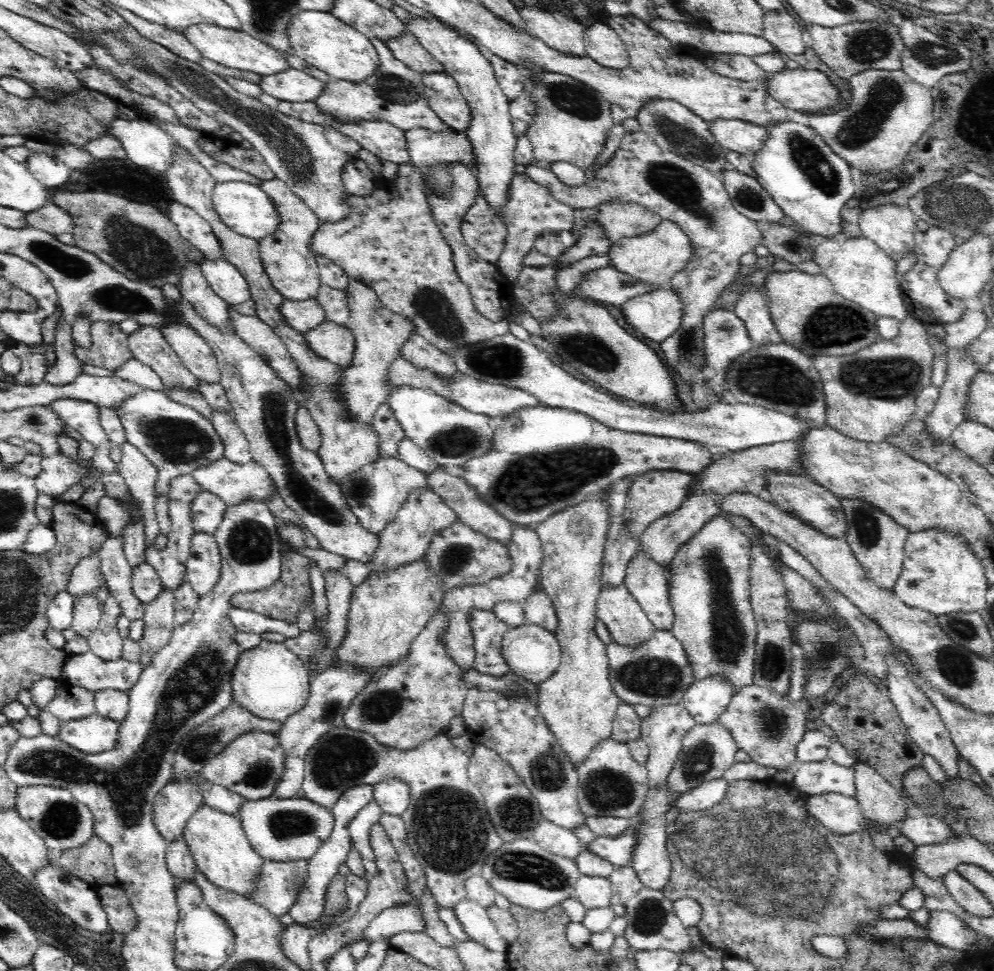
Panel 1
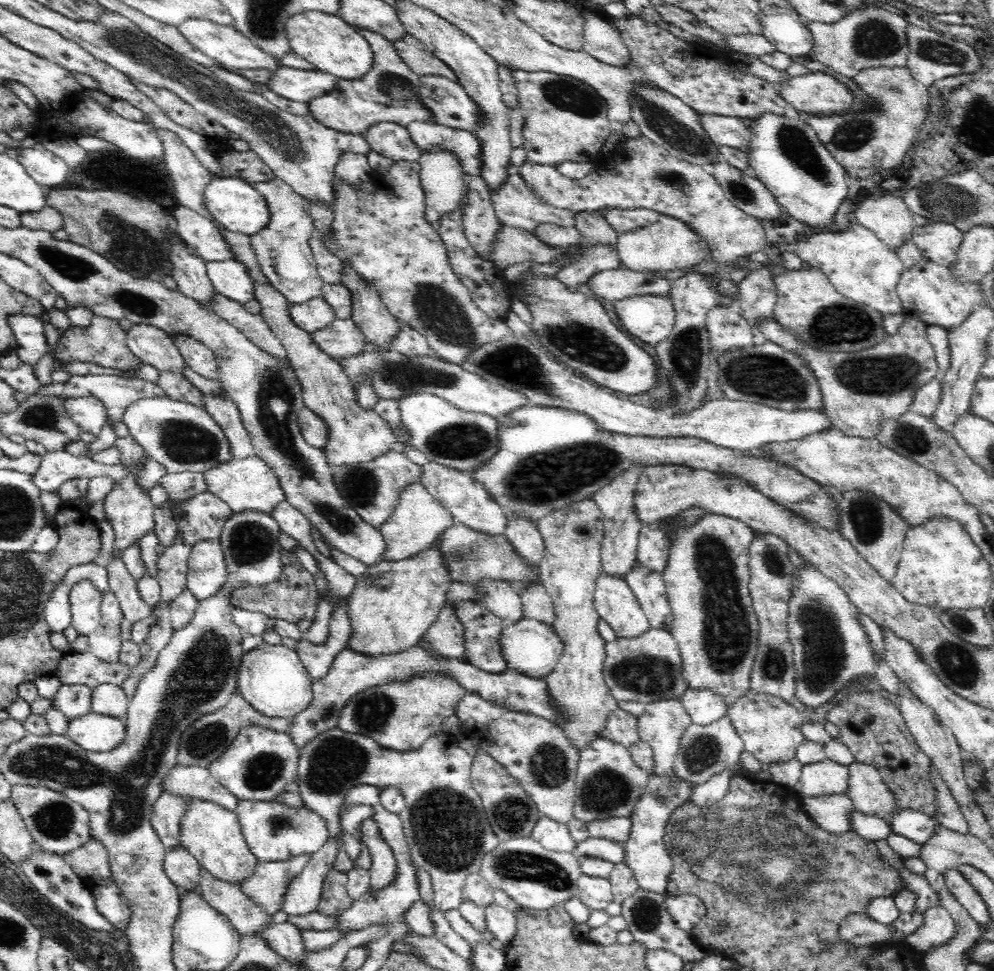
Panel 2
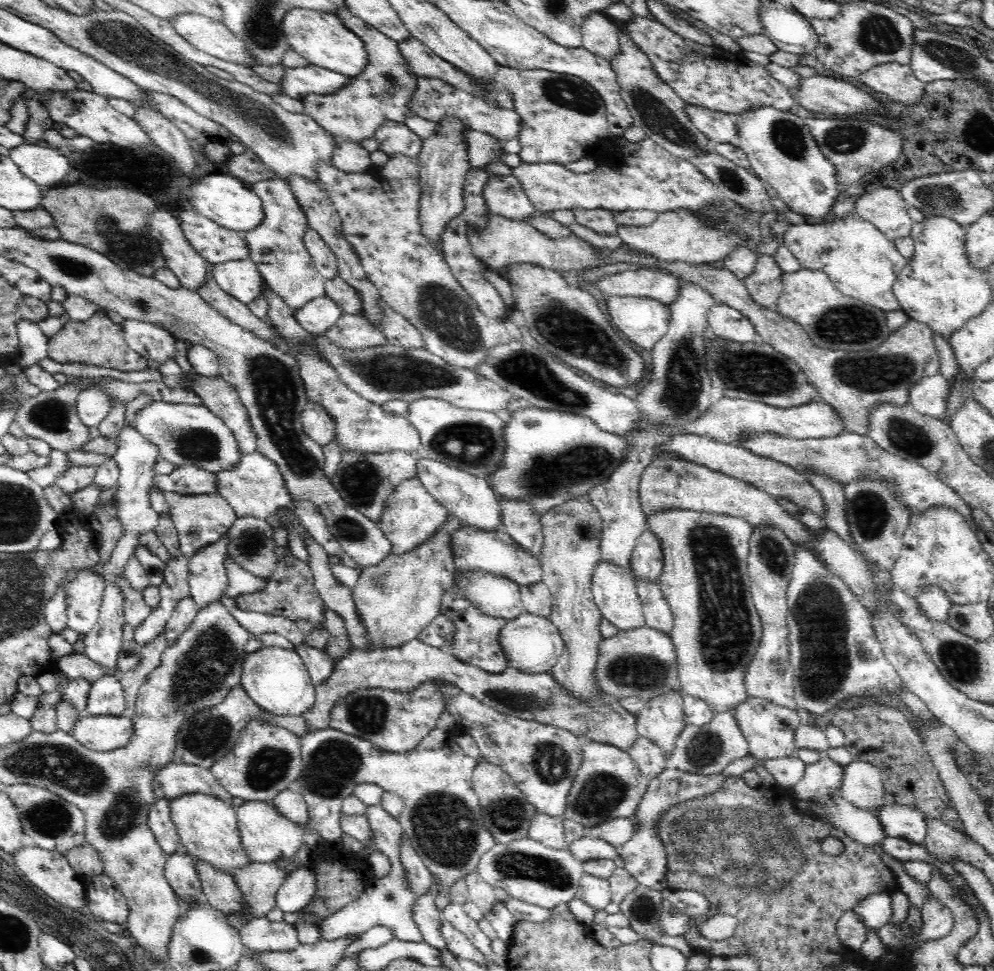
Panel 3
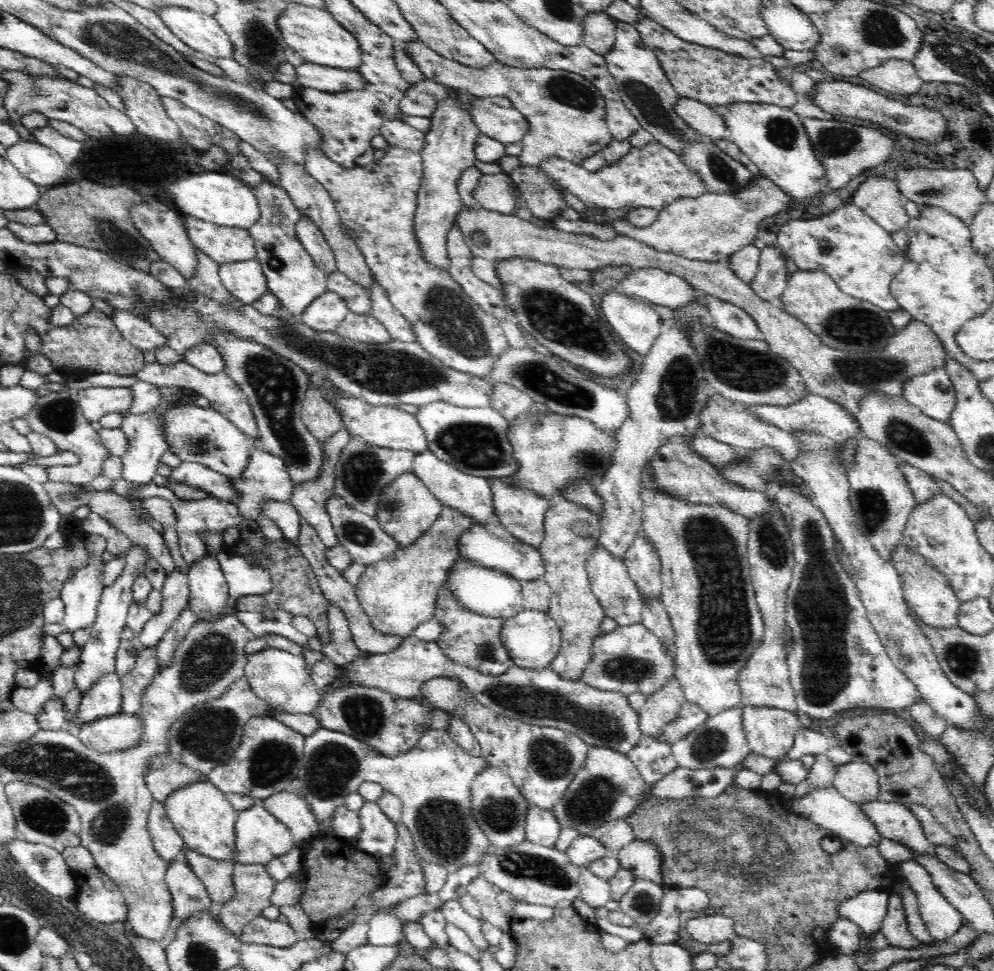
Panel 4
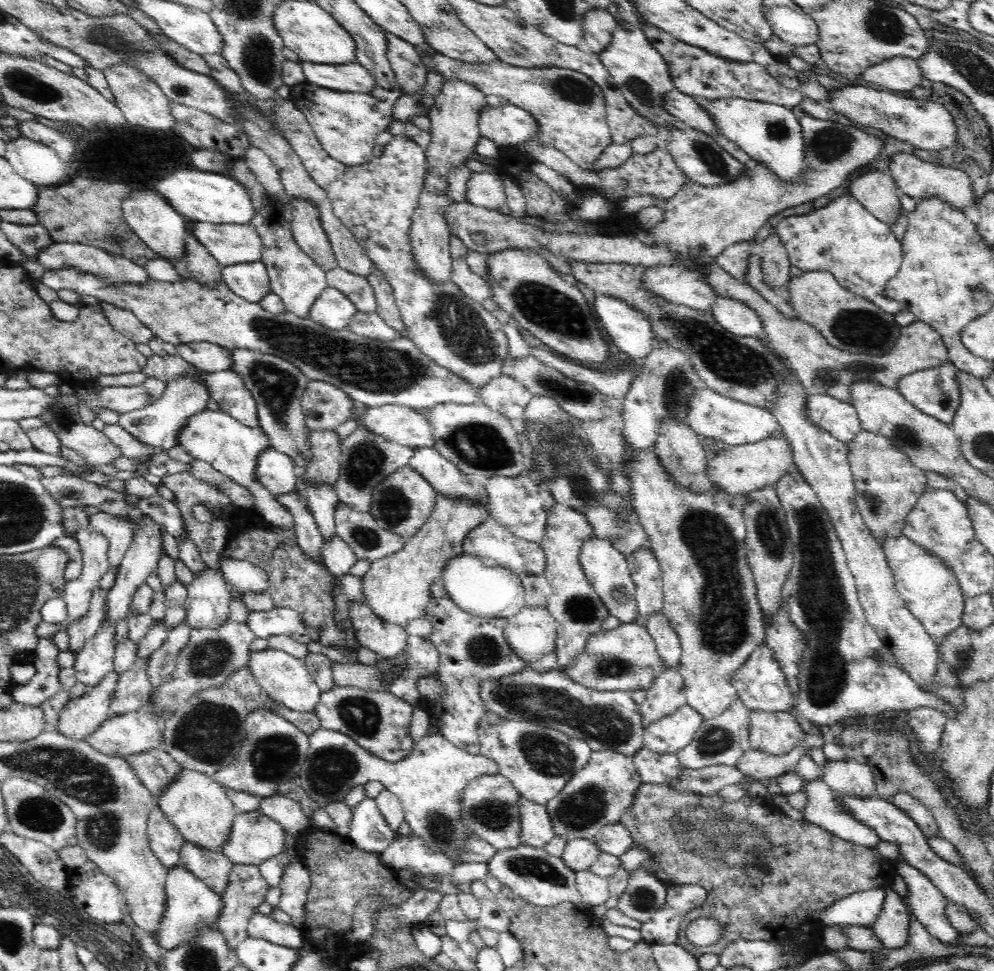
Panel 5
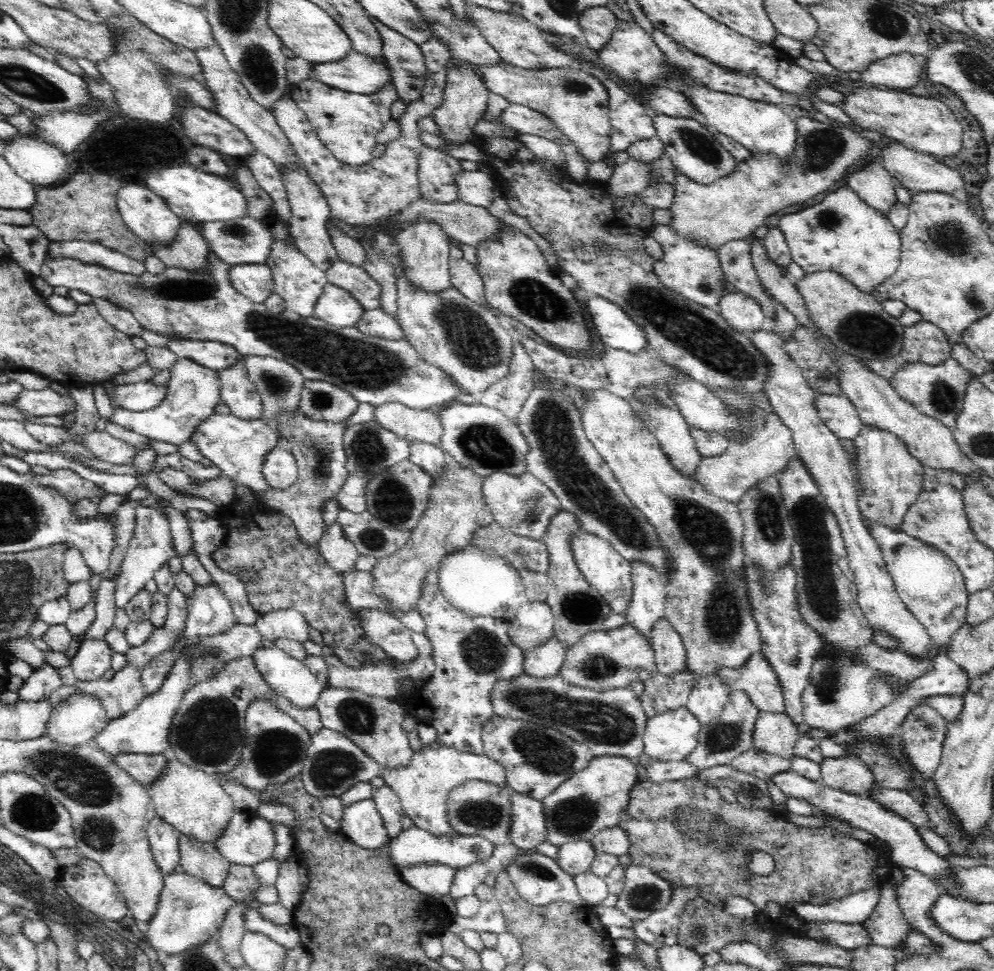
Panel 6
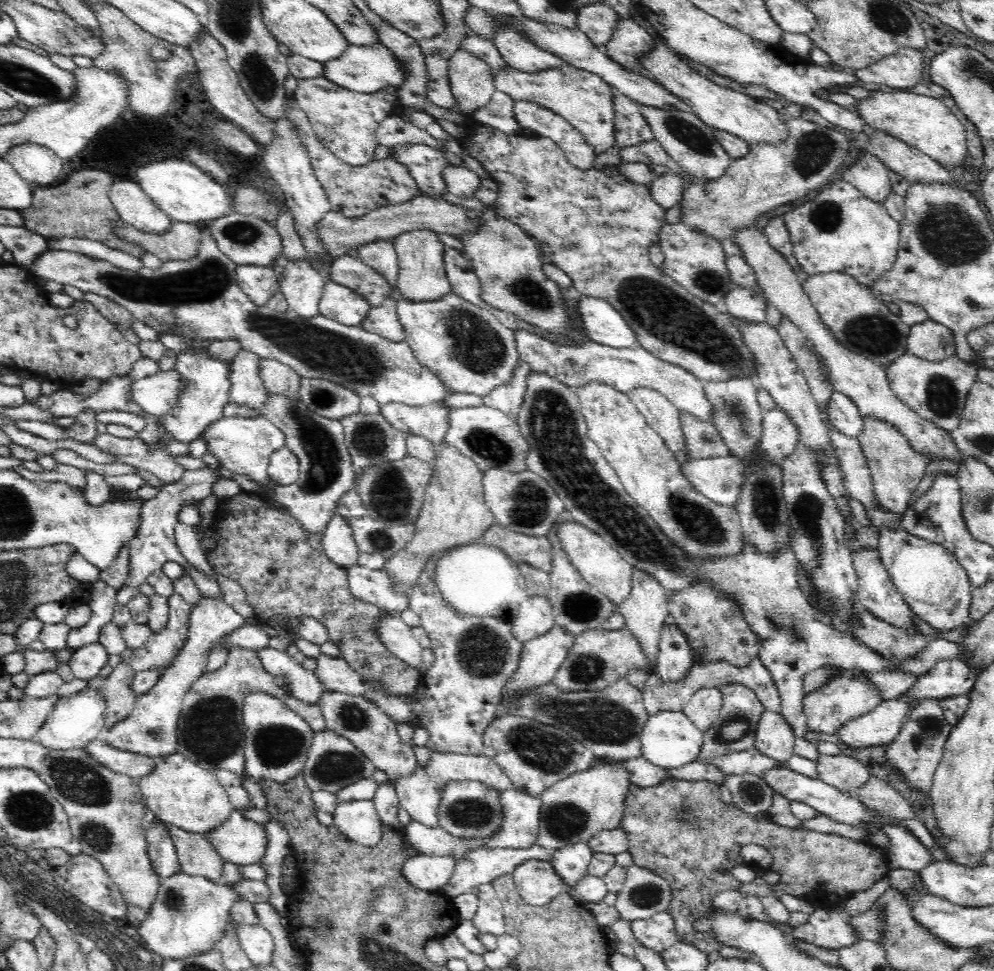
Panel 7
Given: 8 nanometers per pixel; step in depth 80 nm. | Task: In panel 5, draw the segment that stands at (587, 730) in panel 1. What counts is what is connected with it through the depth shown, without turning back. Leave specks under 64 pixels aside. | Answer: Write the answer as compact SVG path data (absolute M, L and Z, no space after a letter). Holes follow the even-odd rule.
M556 504L556 506L552 508L552 512L548 514L548 525L544 538L540 544L546 553L546 570L544 573L552 587L545 607L557 620L555 648L556 653L558 653L558 659L560 659L561 668L559 671L564 670L566 665L571 663L572 659L575 659L575 656L583 649L587 638L591 634L603 630L604 619L609 615L606 605L601 601L598 593L589 583L579 563L579 546L584 544L588 538L594 538L594 533L592 533L592 529L590 529L590 525L586 523L586 519L583 518L583 514L561 504Z

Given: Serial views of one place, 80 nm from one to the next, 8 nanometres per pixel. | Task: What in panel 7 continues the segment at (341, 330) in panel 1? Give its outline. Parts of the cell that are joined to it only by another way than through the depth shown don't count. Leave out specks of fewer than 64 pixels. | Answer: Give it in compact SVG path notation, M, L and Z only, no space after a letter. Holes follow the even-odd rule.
M400 296L389 297L380 306L373 306L360 326L368 332L378 333L392 342L404 342L404 325L397 311Z

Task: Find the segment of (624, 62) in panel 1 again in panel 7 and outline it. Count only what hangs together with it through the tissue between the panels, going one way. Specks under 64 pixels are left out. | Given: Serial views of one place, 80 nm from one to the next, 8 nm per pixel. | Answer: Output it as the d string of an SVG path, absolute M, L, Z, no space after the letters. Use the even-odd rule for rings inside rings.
M605 1L582 5L577 12L577 27L590 37L594 45L603 48L614 34L619 14Z

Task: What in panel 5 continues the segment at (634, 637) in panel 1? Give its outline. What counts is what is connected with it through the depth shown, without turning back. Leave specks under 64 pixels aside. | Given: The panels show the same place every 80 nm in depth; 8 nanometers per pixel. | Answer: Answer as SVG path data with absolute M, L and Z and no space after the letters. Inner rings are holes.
M594 537L588 538L584 544L579 546L579 563L589 583L606 605L609 614L620 618L622 623L632 623L636 616L636 589L626 557L618 552L610 542Z

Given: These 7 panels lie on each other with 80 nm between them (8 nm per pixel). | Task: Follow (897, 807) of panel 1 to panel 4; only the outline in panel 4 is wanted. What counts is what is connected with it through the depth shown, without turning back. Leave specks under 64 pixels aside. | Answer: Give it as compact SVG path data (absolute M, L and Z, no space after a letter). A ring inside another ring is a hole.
M850 761L835 768L831 785L848 800L860 804L877 799L878 775L867 762Z

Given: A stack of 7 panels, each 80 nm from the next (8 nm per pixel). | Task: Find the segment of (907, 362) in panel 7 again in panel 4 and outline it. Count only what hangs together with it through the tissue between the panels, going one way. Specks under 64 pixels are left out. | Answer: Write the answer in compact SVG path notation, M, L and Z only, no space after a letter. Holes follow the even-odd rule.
M946 367L911 376L902 385L903 398L925 416L947 423L957 404L957 393Z

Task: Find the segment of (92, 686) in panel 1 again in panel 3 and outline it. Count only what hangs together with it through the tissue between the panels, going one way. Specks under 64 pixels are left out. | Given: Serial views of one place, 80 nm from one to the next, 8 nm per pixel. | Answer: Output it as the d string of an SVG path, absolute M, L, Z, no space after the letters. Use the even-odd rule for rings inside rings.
M73 653L58 658L55 669L62 672L68 681L76 680L76 678L84 678L90 681L90 684L98 680L98 678L102 678L102 676L120 673L117 668L114 668L112 671L102 669L102 666L91 662L91 660L83 654Z

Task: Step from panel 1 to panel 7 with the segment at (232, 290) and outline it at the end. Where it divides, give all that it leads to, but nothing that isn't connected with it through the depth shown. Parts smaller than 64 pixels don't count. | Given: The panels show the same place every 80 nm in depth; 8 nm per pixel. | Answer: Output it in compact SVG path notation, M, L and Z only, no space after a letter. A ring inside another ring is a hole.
M239 265L236 274L242 291L258 306L266 306L269 298L280 291L272 266Z

